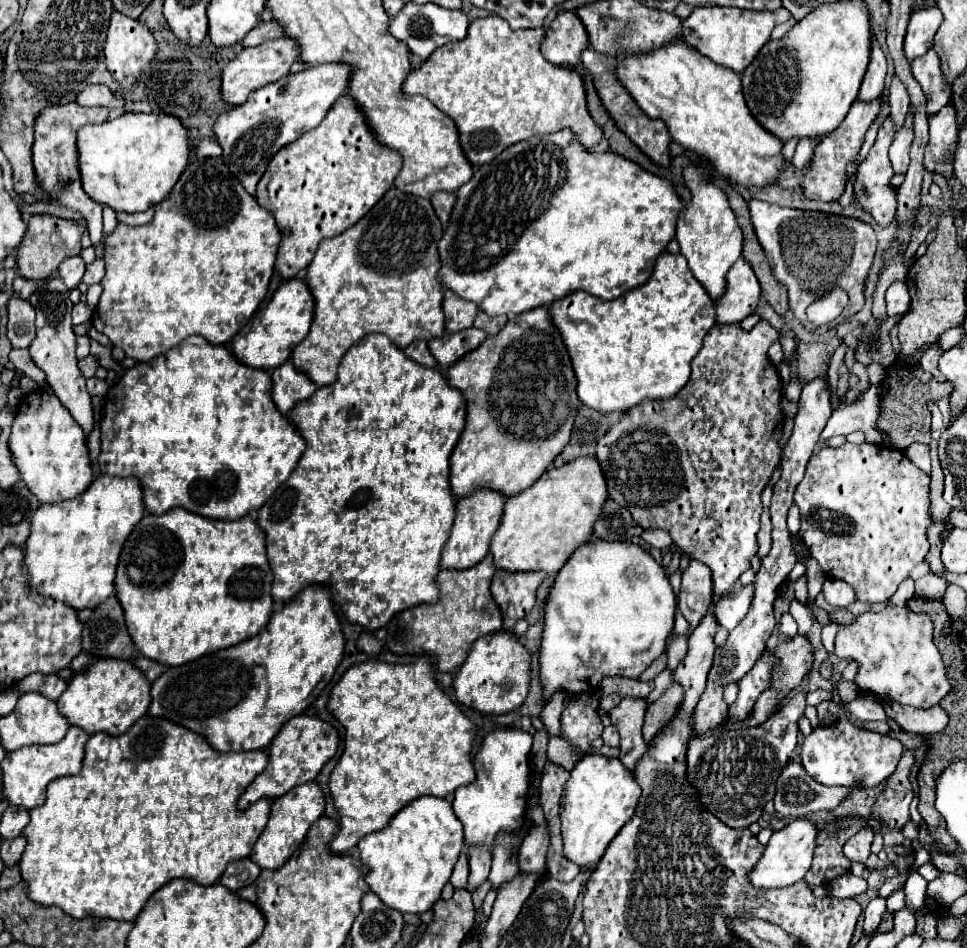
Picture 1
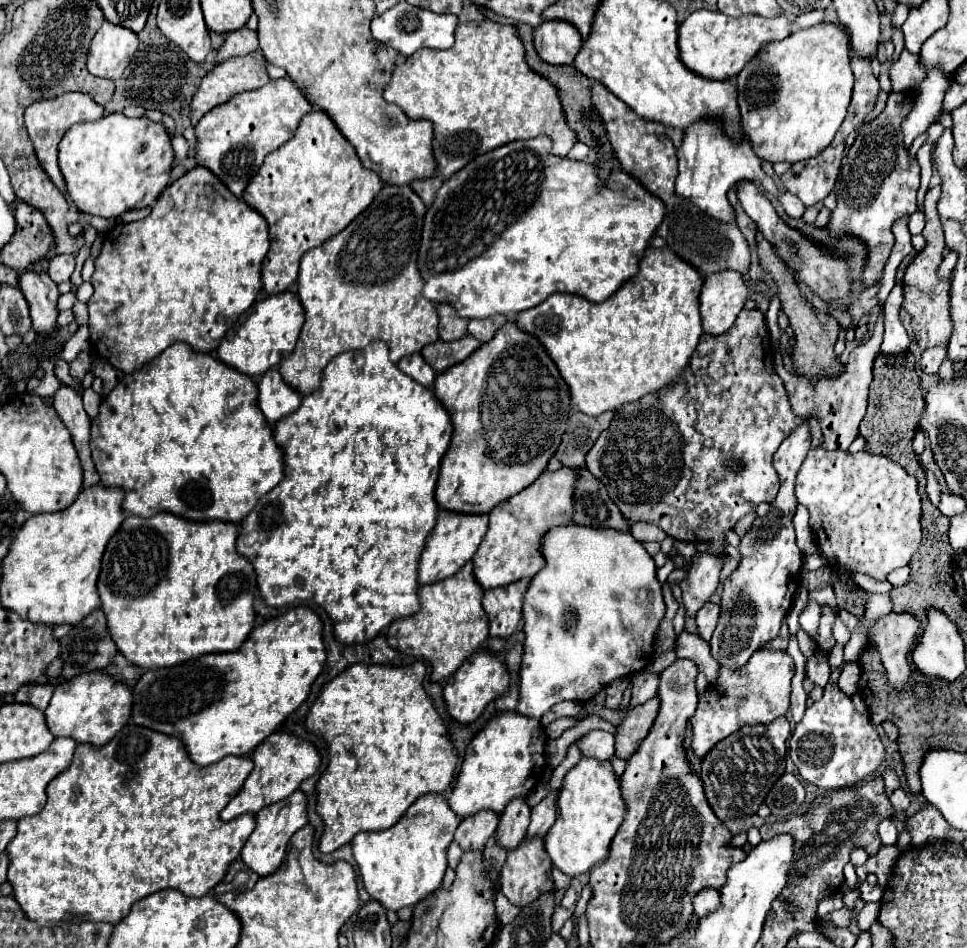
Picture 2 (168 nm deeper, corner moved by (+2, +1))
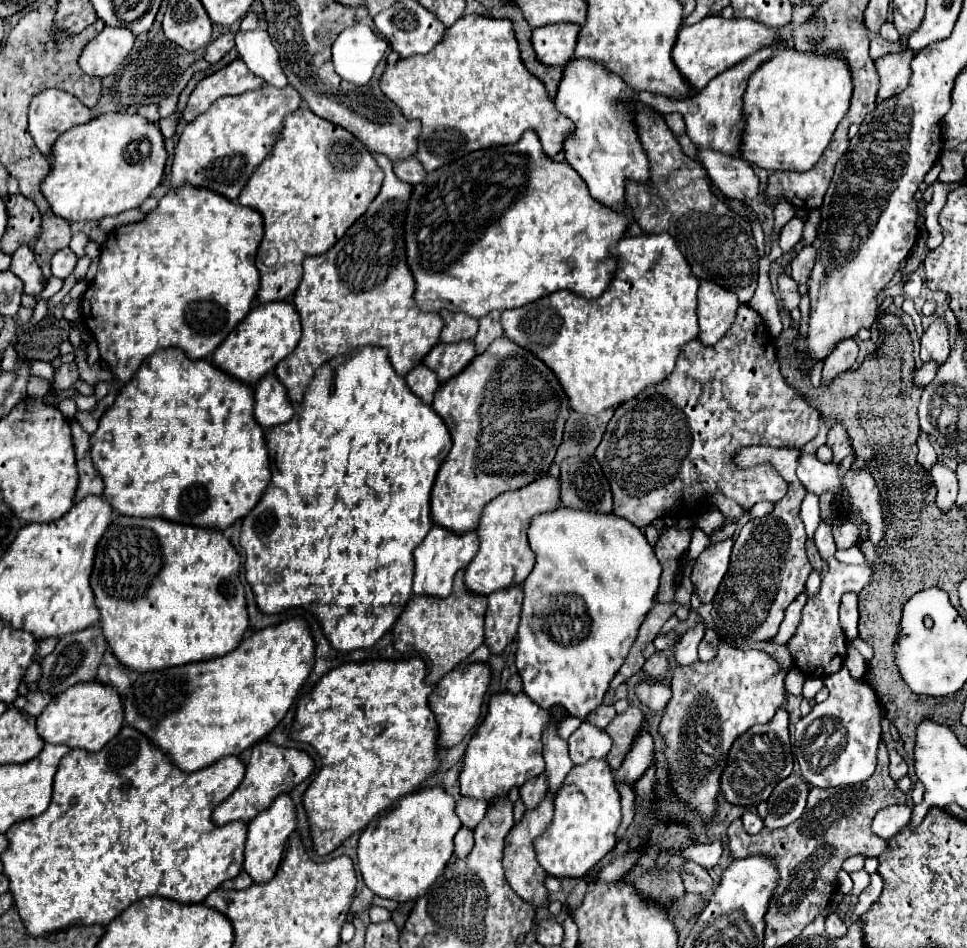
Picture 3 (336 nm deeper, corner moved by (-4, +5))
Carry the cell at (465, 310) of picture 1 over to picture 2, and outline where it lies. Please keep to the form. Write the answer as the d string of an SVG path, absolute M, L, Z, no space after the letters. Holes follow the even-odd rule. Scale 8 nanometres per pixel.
M438 303L438 315L440 315L440 325L438 325L438 331L440 331L440 339L442 341L454 341L454 339L460 339L464 337L468 331L468 319L462 319L456 313L456 309L452 309L452 305L448 303Z

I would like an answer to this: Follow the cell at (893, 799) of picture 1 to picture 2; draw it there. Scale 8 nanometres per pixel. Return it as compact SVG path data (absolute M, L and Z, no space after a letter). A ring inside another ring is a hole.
M886 769L882 773L882 777L884 777L884 785L886 785L886 795L892 795L900 787L900 781L898 781L896 773L892 769Z

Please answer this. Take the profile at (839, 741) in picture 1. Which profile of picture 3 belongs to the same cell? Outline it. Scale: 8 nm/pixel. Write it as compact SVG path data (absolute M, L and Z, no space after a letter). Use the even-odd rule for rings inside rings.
M844 667L838 673L824 677L824 685L830 691L828 699L816 703L812 711L796 723L794 757L804 779L812 787L860 785L876 769L876 751L882 737L876 693L868 685L854 681Z

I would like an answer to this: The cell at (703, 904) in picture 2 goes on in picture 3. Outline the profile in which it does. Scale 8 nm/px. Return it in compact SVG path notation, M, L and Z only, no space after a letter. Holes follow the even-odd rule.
M686 859L686 861L682 861L682 867L678 869L678 873L682 877L686 893L696 893L696 895L704 895L704 897L712 893L714 881L708 875L708 871L704 867L700 867L698 863Z

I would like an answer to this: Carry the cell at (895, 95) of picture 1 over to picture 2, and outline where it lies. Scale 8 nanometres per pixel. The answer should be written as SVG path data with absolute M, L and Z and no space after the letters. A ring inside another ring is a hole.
M888 41L888 43L880 43L880 47L878 47L878 61L880 61L880 65L892 65L892 53L894 53L894 47L892 47L892 43Z

